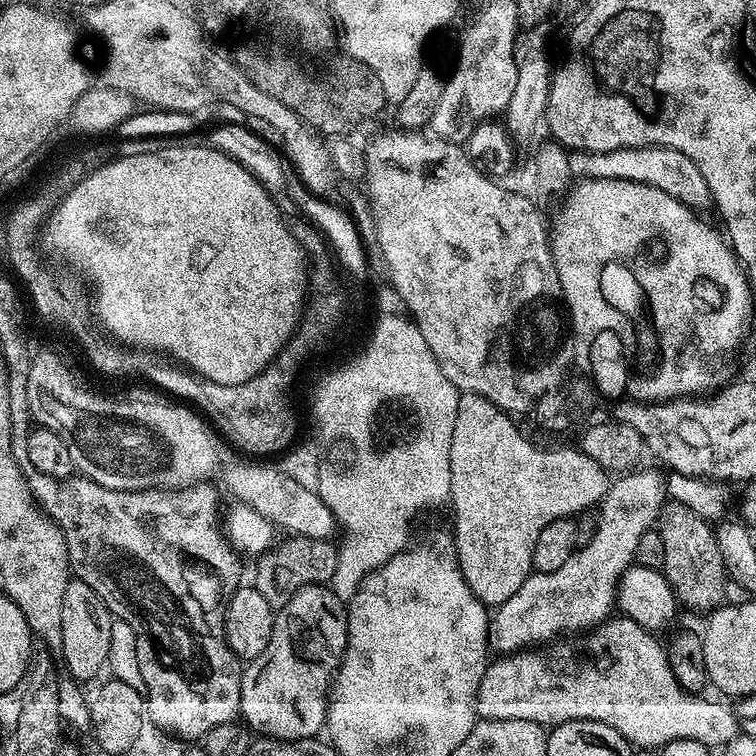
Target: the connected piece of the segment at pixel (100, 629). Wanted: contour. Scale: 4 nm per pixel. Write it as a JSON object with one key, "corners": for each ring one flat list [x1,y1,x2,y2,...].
{"corners":[[75,578,69,579,66,586,66,595,62,597,62,654,64,655,63,667,68,667,68,672,76,680,92,680,99,674,108,663,108,655,110,654,110,626,114,617,112,612,102,602,102,598,98,598,98,594,94,590,90,590,90,586,86,586,86,582]]}

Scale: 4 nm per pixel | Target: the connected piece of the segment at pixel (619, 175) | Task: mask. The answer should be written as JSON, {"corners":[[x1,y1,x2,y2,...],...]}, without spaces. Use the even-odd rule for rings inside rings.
{"corners":[[622,148,613,152,585,152,576,150,571,153,572,170,580,178,614,178,615,180,633,180,654,186,658,190,666,190,670,198,678,198,686,207,693,210,704,210,709,207,710,197,706,178,702,178,698,166,673,148]]}

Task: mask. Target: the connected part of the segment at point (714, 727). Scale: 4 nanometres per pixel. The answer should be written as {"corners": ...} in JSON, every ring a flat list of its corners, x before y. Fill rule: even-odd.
{"corners":[[620,614,596,625,587,636,588,657,581,662,577,672,572,672,568,664,560,664,558,653,540,652,544,650,519,650,496,658,500,660,493,659,478,686,477,717,481,720,525,720,545,726,565,724,571,720,593,720,618,730,618,734,637,749,660,750,675,740,693,740,716,750,738,735,735,711,729,705,727,708,724,704,703,700,703,695,686,691,670,670,665,645,659,644,649,629]]}

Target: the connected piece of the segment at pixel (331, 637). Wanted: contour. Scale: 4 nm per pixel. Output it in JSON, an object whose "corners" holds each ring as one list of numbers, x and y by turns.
{"corners":[[308,584,276,612,274,630,266,650,243,665,240,681,240,716,257,737,269,740,311,740,321,735,328,715,328,693,340,659,348,645,348,610,345,601,334,595,331,587]]}

